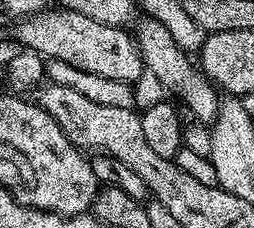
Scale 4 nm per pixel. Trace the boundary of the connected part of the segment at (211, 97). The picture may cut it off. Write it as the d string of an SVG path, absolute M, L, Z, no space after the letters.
M147 18L138 23L139 31L134 31L133 37L139 48L139 55L143 57L143 64L148 75L152 74L161 85L167 90L172 90L173 93L179 94L179 98L184 102L185 105L191 109L191 114L196 123L200 124L211 124L214 123L215 119L219 116L219 103L221 101L220 95L215 95L217 93L216 87L213 85L210 78L204 76L196 67L193 65L191 67L191 62L189 59L188 51L181 49L177 44L177 40L173 40L173 36L169 36L169 31L166 30L162 24L157 24L155 18Z

